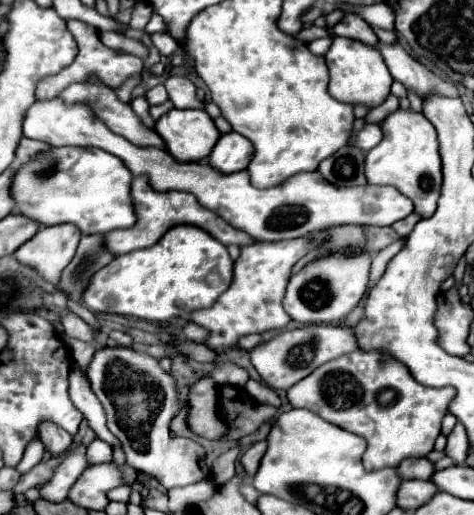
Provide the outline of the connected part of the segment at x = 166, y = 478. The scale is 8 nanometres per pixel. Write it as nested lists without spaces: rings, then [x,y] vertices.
[[[131,347],[97,349],[87,377],[107,413],[109,431],[121,441],[127,465],[153,475],[165,489],[185,487],[209,475],[205,451],[191,439],[171,437],[169,423],[183,409],[175,379],[159,367],[159,359]]]

